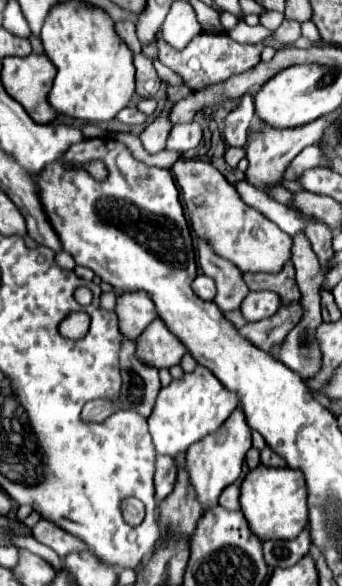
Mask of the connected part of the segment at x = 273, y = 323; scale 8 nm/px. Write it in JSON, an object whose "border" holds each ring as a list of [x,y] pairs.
{"border":[[[295,301],[293,305],[281,307],[273,317],[247,323],[239,329],[239,333],[249,339],[253,345],[257,345],[263,351],[271,351],[273,345],[279,345],[285,341],[287,333],[301,321],[303,317],[303,305],[301,301]]]}

